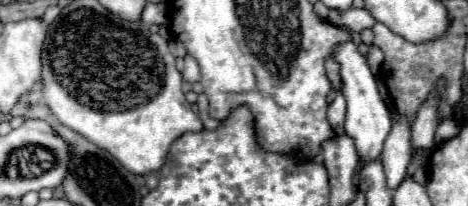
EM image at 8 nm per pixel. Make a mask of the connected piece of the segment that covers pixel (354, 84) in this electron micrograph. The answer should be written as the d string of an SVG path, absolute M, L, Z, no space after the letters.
M353 42L339 46L333 60L337 60L341 64L341 80L343 80L341 94L347 100L345 132L347 132L347 136L353 138L359 162L361 162L361 166L365 166L365 164L369 164L369 160L379 160L379 156L381 156L381 148L383 148L383 144L385 144L385 140L393 128L391 112L379 94L377 80L371 74L367 60L359 54L359 48Z

